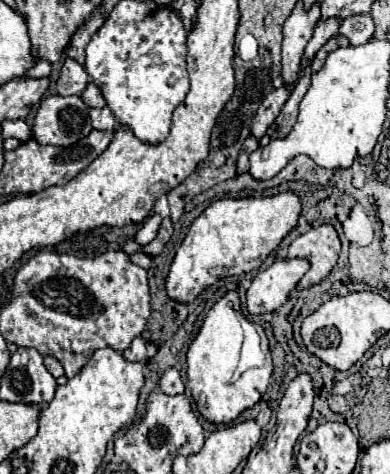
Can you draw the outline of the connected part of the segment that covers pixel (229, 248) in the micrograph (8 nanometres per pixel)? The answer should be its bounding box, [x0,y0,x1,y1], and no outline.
[165,192,301,304]

